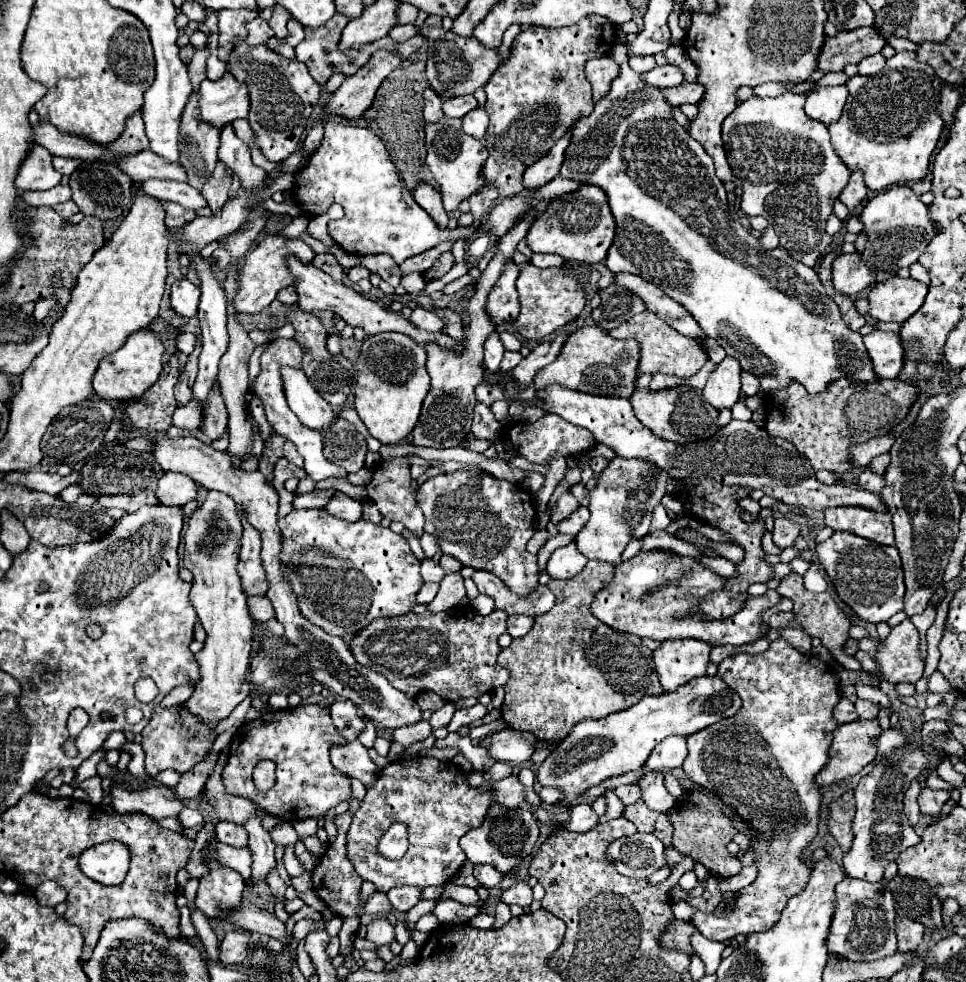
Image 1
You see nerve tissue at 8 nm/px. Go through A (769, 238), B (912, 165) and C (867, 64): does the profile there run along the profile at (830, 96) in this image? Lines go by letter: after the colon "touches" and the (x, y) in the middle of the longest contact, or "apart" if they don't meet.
A: apart
B: touches (843, 106)
C: apart

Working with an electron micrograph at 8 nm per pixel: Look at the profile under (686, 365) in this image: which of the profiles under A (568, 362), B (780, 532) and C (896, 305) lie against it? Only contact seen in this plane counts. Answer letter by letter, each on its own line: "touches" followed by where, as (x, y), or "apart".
A: touches (632, 338)
B: apart
C: apart

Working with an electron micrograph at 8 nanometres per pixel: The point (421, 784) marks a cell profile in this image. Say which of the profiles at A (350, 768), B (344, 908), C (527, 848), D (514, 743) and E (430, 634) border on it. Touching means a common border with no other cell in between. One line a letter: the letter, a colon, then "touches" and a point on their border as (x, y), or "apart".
A: touches (375, 780)
B: touches (348, 855)
C: touches (473, 828)
D: apart
E: apart

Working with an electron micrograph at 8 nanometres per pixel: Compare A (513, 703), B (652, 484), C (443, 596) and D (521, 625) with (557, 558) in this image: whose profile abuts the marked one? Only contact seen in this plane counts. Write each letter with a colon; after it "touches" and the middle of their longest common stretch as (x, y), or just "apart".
A: touches (572, 577)
B: touches (580, 551)
C: apart
D: apart

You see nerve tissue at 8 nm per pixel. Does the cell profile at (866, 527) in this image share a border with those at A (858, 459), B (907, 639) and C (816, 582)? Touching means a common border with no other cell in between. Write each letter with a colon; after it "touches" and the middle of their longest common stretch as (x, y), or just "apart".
A: apart
B: apart
C: apart

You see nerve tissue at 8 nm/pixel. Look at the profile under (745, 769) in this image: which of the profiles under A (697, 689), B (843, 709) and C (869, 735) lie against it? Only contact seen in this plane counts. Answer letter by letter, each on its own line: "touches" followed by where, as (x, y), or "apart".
A: touches (728, 717)
B: touches (833, 710)
C: touches (828, 757)

